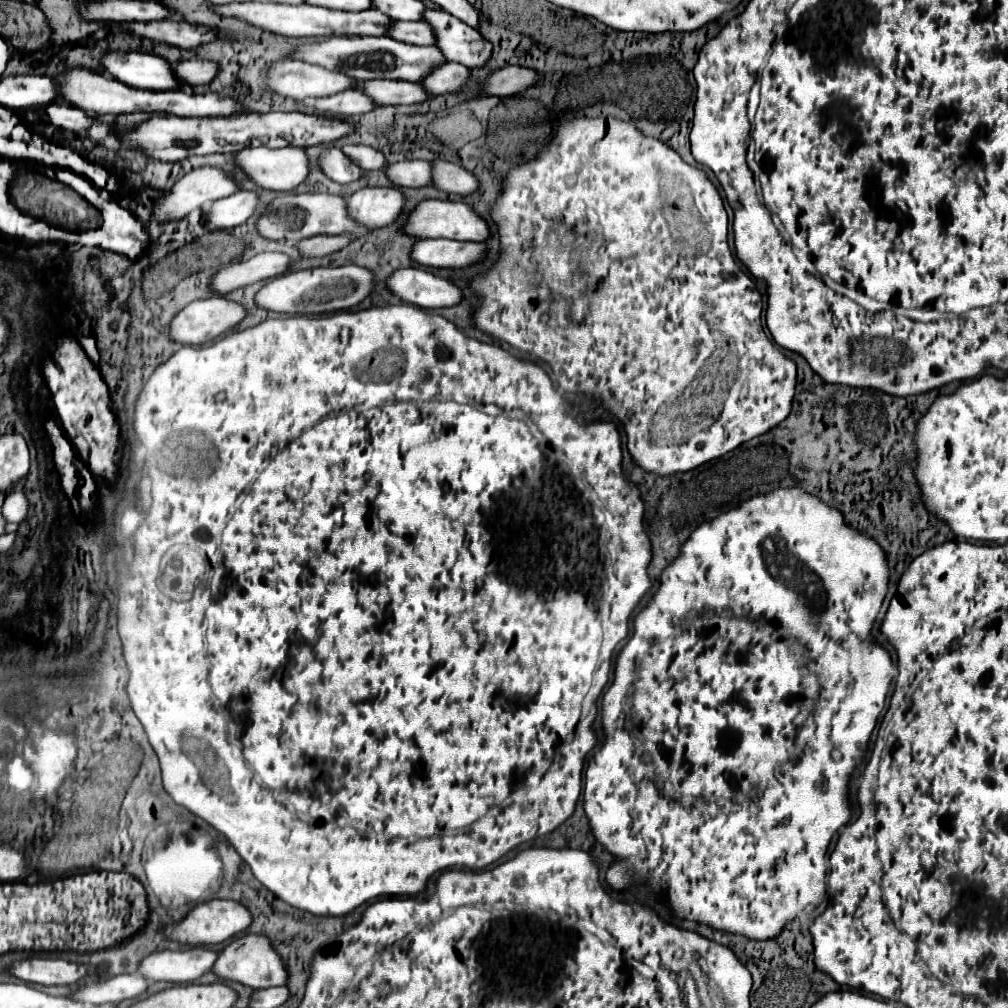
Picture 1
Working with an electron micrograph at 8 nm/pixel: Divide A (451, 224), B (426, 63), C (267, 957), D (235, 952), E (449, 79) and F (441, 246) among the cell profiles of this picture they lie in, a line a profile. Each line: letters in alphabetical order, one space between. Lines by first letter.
A
B
C D
E
F

